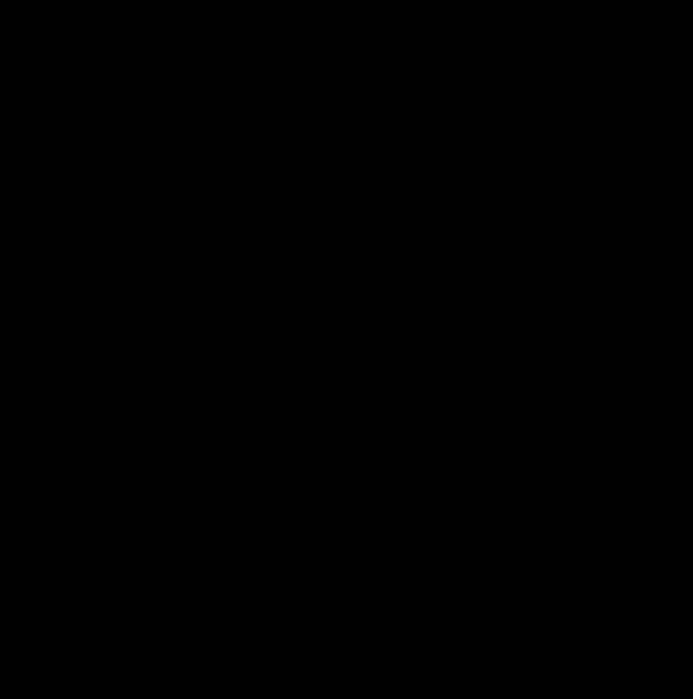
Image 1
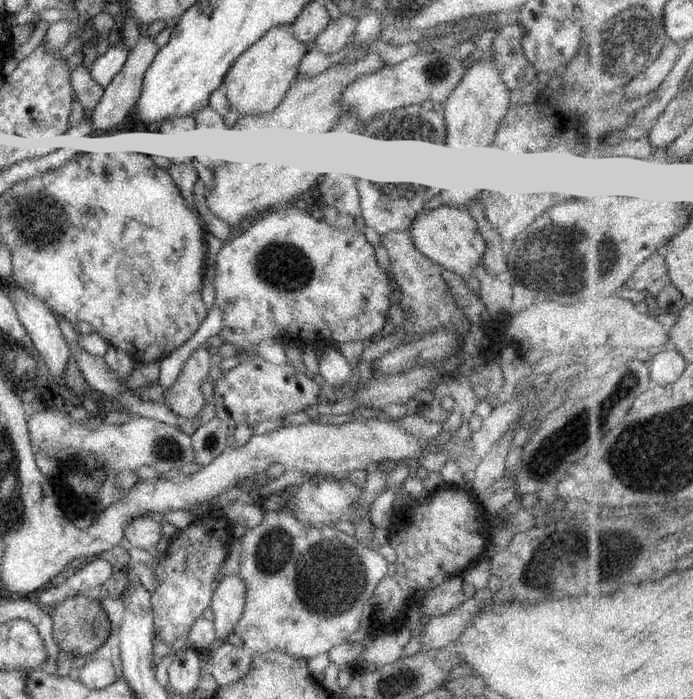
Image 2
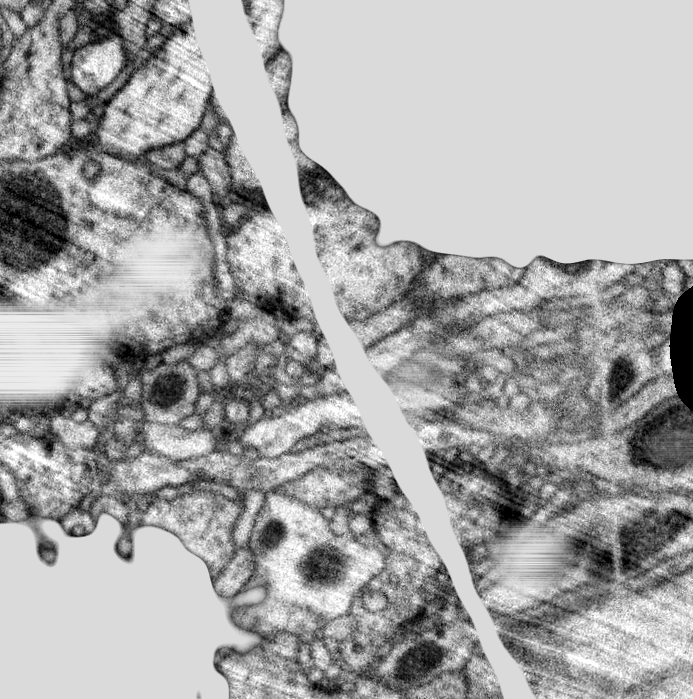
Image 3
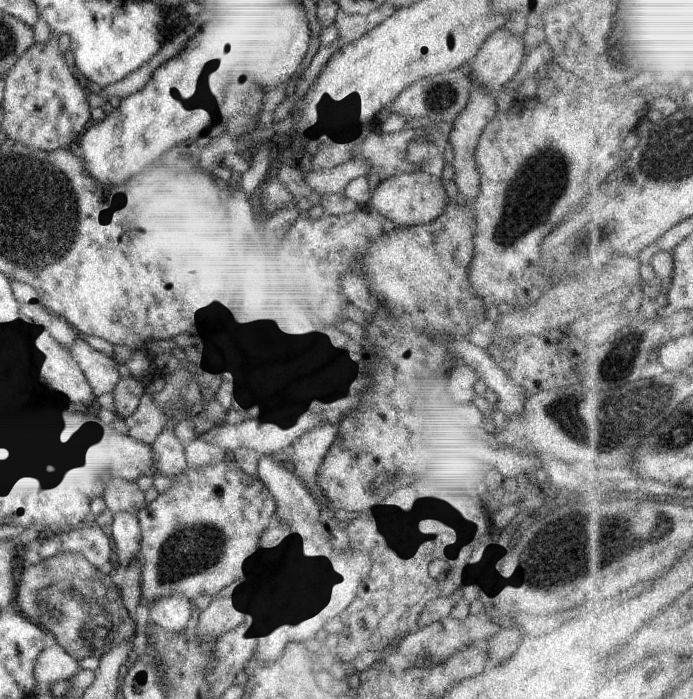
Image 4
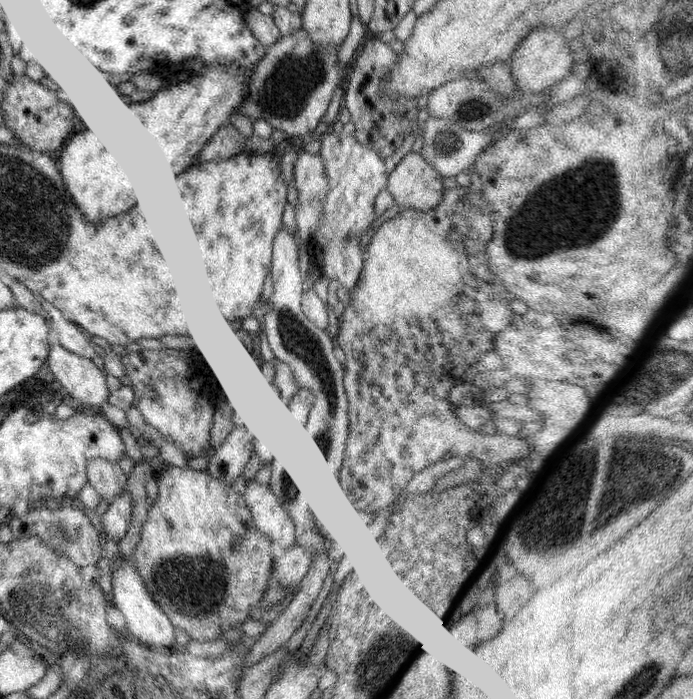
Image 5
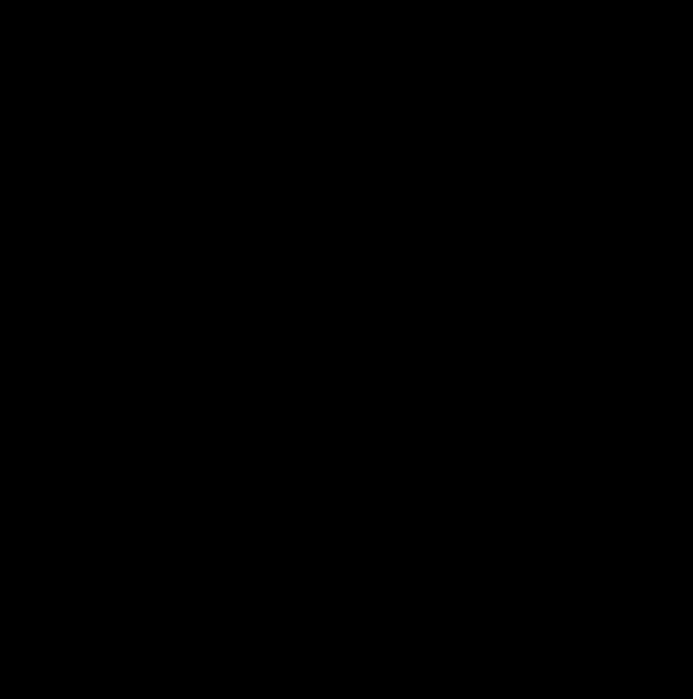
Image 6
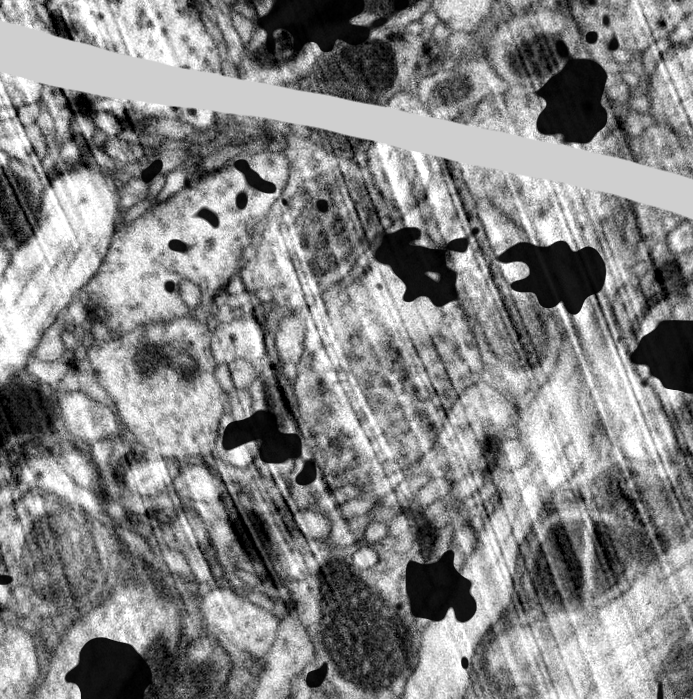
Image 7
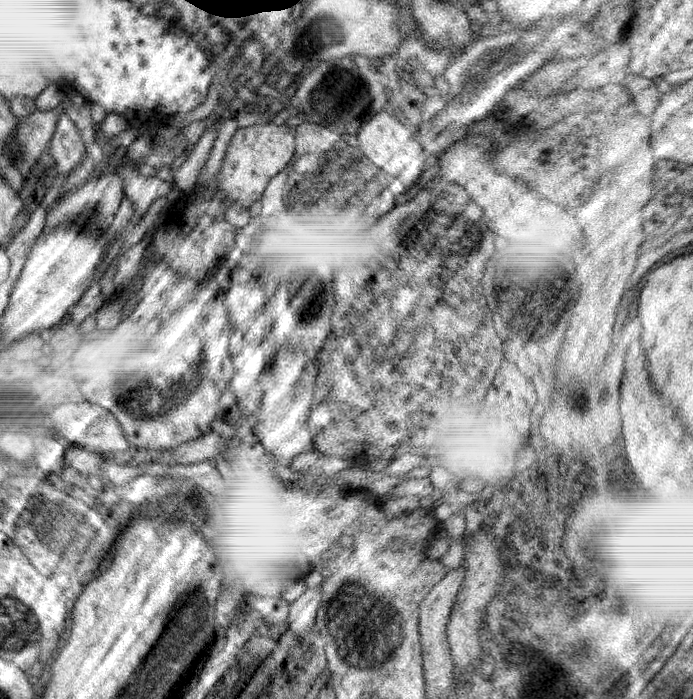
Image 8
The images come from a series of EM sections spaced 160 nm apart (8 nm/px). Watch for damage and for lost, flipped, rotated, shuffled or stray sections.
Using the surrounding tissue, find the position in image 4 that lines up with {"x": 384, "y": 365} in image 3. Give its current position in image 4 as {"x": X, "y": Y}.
{"x": 366, "y": 372}

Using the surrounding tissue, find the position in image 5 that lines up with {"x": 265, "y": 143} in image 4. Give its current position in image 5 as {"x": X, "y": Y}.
{"x": 309, "y": 133}

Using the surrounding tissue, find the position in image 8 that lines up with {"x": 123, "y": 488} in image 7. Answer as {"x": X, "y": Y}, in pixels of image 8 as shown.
{"x": 113, "y": 477}

